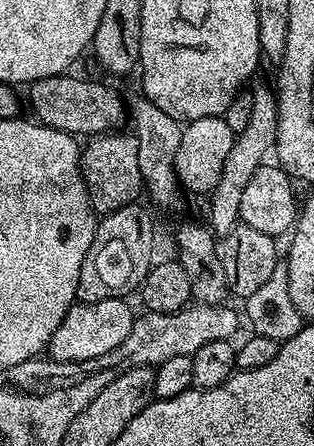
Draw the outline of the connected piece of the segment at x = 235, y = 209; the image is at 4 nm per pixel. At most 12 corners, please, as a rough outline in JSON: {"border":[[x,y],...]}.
{"border":[[254,79],[252,115],[208,194],[215,234],[239,224],[240,198],[274,148],[278,99]]}

